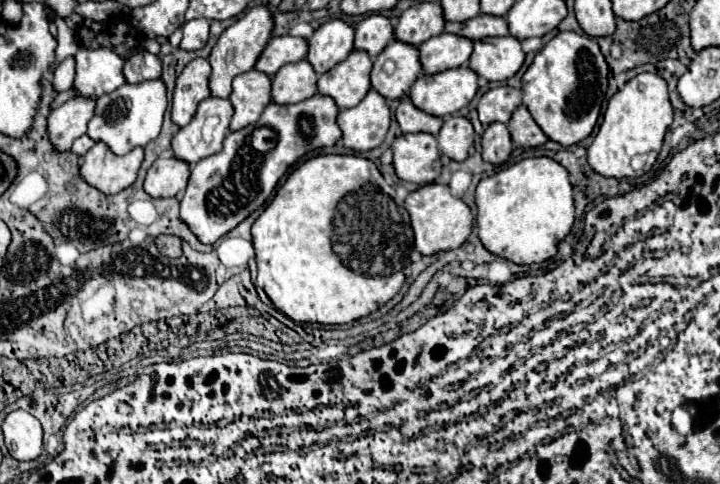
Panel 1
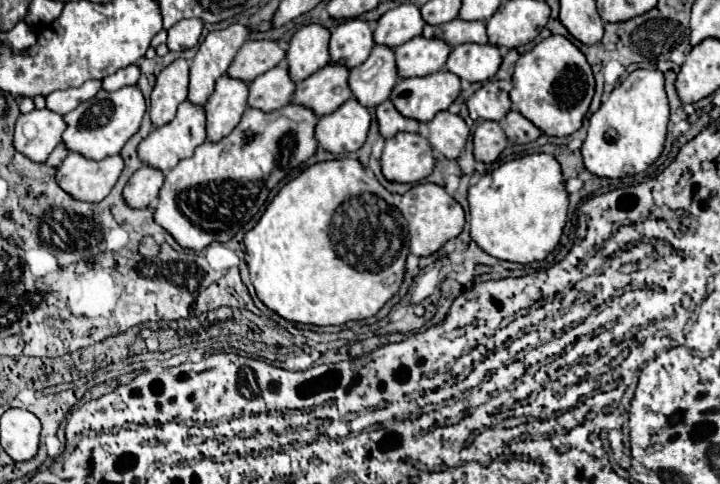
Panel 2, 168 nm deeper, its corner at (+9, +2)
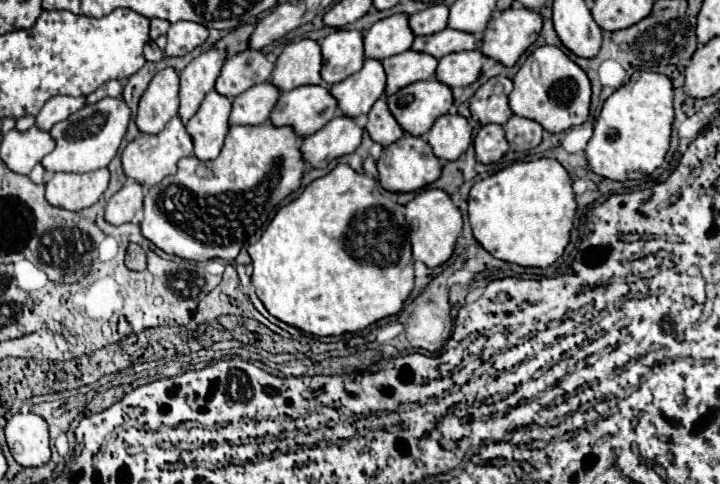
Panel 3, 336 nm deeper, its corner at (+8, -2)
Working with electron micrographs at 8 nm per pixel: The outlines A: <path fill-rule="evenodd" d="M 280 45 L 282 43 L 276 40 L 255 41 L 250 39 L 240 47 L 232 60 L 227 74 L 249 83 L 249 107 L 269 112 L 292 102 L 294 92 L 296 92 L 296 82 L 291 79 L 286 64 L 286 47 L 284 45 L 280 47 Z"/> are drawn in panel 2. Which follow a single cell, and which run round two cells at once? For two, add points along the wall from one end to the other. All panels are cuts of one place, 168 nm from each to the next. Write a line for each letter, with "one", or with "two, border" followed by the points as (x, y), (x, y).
A: two, border (285, 63), (278, 63), (262, 72), (249, 84)

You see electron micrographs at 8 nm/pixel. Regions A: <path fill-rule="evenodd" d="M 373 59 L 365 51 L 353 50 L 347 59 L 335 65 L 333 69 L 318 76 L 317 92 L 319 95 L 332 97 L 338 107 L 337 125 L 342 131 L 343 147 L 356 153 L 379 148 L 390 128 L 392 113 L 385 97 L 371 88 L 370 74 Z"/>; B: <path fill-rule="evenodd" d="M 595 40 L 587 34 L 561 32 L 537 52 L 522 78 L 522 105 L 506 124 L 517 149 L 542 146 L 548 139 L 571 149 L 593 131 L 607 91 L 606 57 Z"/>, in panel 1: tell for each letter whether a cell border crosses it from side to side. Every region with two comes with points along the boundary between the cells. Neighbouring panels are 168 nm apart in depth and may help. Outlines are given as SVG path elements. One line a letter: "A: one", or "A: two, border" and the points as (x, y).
A: two, border (371, 88), (354, 106), (338, 110)
B: two, border (522, 104), (535, 121), (548, 138)

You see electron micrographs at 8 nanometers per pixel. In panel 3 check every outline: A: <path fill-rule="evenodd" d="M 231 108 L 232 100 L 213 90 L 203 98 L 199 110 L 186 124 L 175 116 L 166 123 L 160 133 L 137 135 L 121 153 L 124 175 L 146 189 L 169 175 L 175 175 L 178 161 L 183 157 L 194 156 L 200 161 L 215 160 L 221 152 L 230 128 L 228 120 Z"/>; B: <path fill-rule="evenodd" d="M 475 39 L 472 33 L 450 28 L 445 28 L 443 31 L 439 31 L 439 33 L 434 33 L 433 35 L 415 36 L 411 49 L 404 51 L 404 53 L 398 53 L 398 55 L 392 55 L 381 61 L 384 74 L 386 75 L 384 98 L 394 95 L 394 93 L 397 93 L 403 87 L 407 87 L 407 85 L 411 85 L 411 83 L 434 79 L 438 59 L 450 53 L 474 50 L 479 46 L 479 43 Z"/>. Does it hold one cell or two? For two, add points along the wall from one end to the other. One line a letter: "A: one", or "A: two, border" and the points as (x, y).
A: two, border (185, 124), (184, 129), (191, 139), (193, 155)
B: two, border (411, 49), (430, 54), (437, 59)

